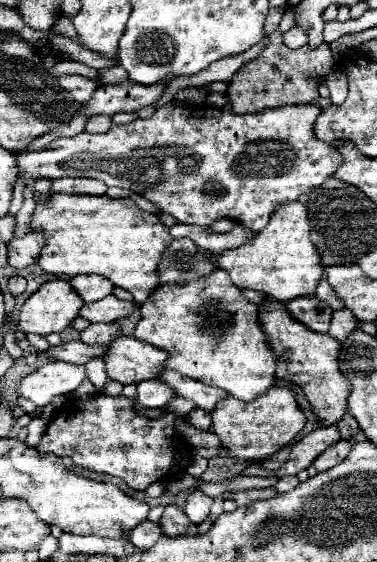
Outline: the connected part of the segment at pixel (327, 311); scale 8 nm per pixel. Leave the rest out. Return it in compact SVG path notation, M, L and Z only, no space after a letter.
M316 297L294 299L292 303L286 305L286 311L296 321L306 325L308 329L312 329L316 333L328 333L330 319L332 319L332 309L324 301L320 301Z

